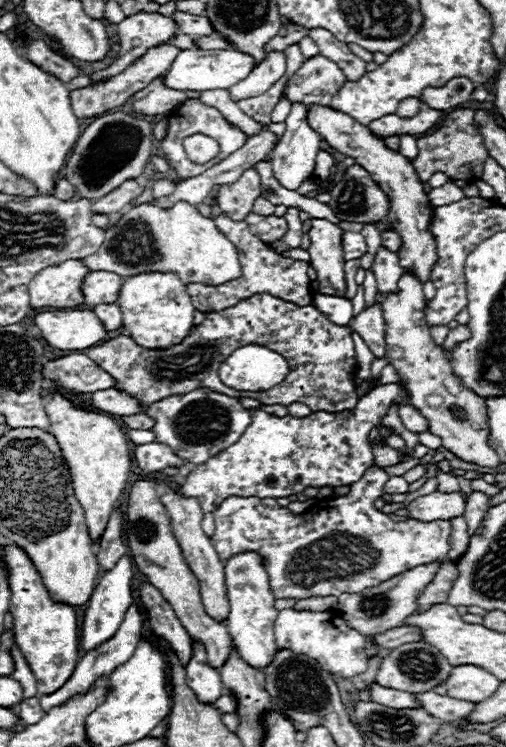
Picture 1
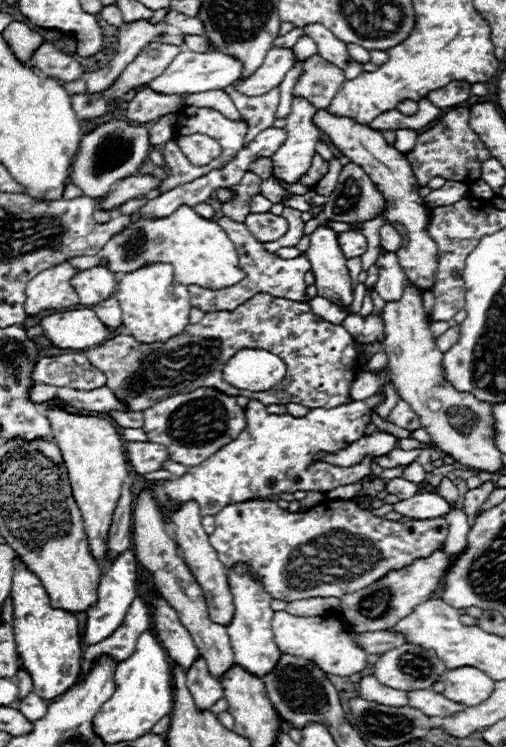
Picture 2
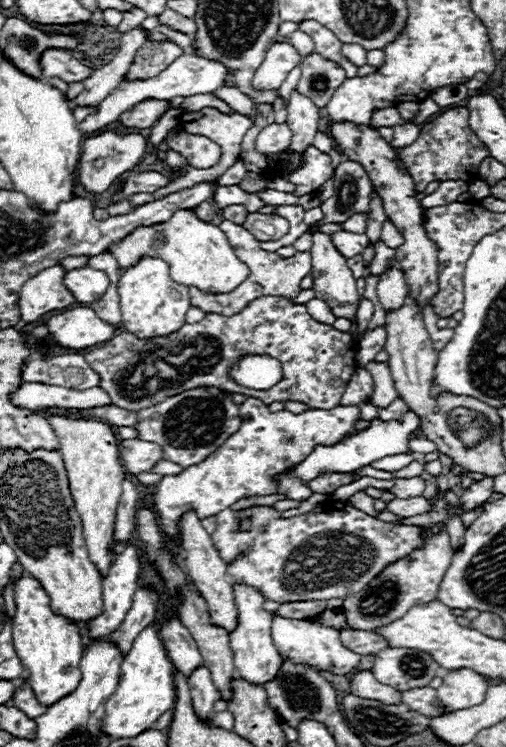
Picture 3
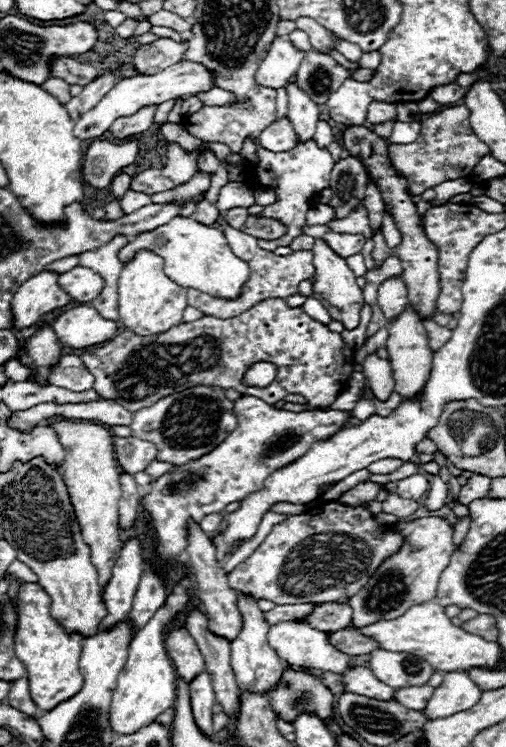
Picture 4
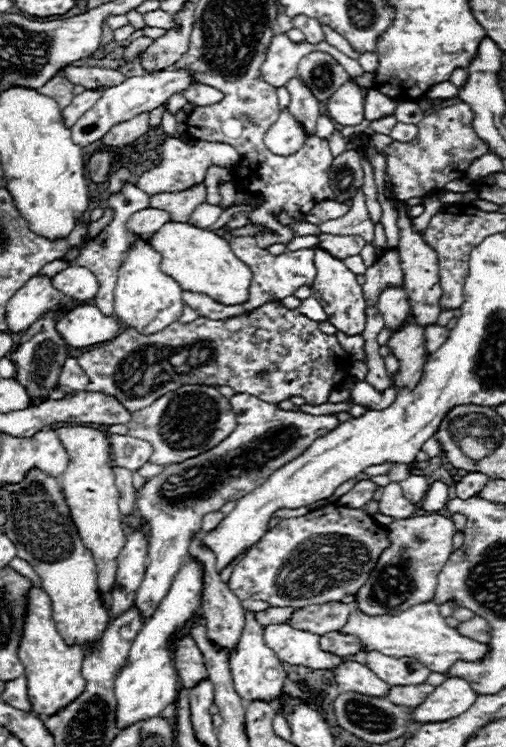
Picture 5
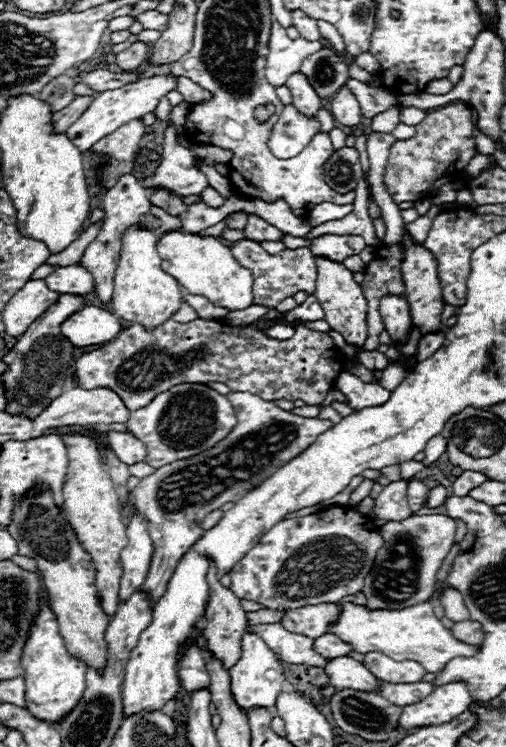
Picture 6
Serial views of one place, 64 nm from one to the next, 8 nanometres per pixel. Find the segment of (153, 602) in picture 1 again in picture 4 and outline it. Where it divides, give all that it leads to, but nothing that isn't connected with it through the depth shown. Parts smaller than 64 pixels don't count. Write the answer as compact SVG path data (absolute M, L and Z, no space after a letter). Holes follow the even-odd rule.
M176 628L176 630L168 632L164 644L166 644L168 656L172 658L174 666L178 668L178 676L182 680L190 682L200 672L204 672L204 658L186 628Z

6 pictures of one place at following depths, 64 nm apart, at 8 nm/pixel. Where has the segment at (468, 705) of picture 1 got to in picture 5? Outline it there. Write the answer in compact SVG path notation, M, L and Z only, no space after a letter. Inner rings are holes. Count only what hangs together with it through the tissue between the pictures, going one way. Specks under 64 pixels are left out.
M412 684L412 686L390 686L388 690L388 700L392 700L398 706L420 706L426 696L430 696L434 690L432 684Z

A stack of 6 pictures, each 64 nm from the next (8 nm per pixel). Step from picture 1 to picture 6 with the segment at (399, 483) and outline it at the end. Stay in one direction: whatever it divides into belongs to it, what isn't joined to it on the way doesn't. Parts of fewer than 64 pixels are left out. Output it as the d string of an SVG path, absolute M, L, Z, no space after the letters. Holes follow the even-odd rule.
M410 480L410 484L408 484L408 504L410 504L412 512L416 514L418 510L422 510L426 506L426 500L428 500L428 488L418 480Z

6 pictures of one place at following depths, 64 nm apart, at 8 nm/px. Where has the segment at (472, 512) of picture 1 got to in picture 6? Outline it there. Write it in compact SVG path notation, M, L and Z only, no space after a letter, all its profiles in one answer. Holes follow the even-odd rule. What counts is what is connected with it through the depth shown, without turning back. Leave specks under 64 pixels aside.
M464 470L452 484L452 494L454 496L466 496L472 488L484 484L484 480L488 480L482 472L472 472L472 470Z

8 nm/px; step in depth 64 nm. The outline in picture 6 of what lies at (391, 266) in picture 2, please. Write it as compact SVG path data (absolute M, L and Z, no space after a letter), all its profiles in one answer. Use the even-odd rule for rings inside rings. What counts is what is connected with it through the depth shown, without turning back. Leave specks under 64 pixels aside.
M384 296L384 300L380 300L380 316L384 320L386 332L392 338L392 344L404 344L412 328L410 308L406 300L398 296Z

